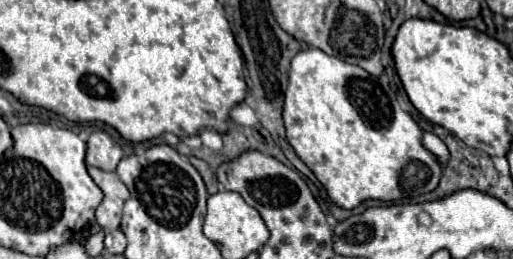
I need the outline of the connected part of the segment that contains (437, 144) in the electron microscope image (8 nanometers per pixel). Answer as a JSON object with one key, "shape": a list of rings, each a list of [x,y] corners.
{"shape":[[[431,131],[424,132],[422,141],[424,147],[434,153],[442,167],[445,167],[450,155],[444,142]]]}

